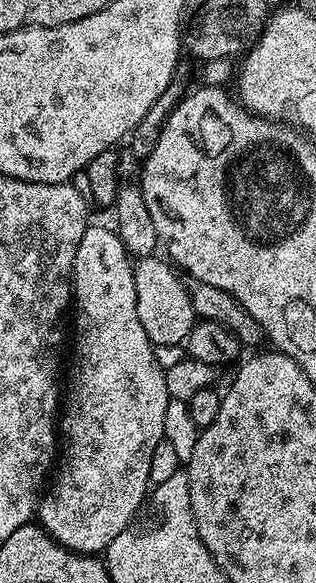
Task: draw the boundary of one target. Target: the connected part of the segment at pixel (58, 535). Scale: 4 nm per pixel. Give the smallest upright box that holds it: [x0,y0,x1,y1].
[38,225,168,556]

